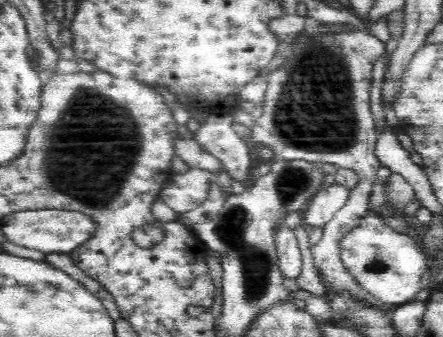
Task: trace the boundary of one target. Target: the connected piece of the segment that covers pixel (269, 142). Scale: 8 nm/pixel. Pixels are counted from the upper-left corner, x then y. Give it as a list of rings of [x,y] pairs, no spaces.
[[[350,30],[347,32],[341,31],[336,33],[328,34],[315,34],[313,37],[308,37],[308,35],[302,36],[296,44],[294,44],[292,56],[288,56],[287,60],[284,62],[282,68],[274,70],[274,72],[267,73],[268,84],[267,92],[265,98],[262,100],[263,108],[260,110],[260,113],[256,115],[255,121],[247,127],[247,137],[243,138],[244,147],[248,151],[249,156],[259,156],[263,151],[268,151],[271,154],[273,159],[279,159],[284,161],[291,160],[305,160],[312,162],[326,162],[326,164],[334,164],[341,167],[350,167],[358,173],[358,187],[357,191],[351,194],[350,200],[346,202],[346,206],[343,206],[340,210],[334,212],[333,217],[325,224],[321,229],[321,232],[314,236],[311,242],[311,252],[313,254],[314,266],[318,269],[320,273],[319,276],[322,276],[322,280],[326,282],[326,286],[332,296],[335,298],[345,298],[348,302],[355,302],[355,304],[363,304],[363,306],[380,306],[380,302],[376,302],[377,298],[373,297],[371,294],[365,292],[359,284],[345,270],[341,265],[341,260],[339,259],[339,252],[337,252],[337,244],[335,240],[346,230],[349,229],[356,221],[360,215],[363,215],[366,211],[371,210],[368,207],[368,197],[370,196],[371,188],[376,181],[376,173],[381,164],[378,160],[378,157],[374,153],[374,146],[376,144],[376,135],[377,130],[374,126],[374,120],[372,119],[372,112],[370,111],[369,105],[369,89],[371,83],[371,71],[372,71],[372,62],[378,58],[378,56],[383,55],[386,52],[386,41],[380,39],[380,37],[374,35],[374,33],[362,32],[361,30]]]

